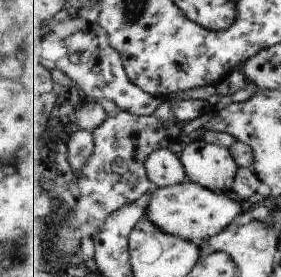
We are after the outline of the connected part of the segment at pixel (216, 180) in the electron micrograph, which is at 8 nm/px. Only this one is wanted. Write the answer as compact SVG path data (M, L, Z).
M194 138L181 153L188 180L213 192L233 191L240 168L229 148Z

